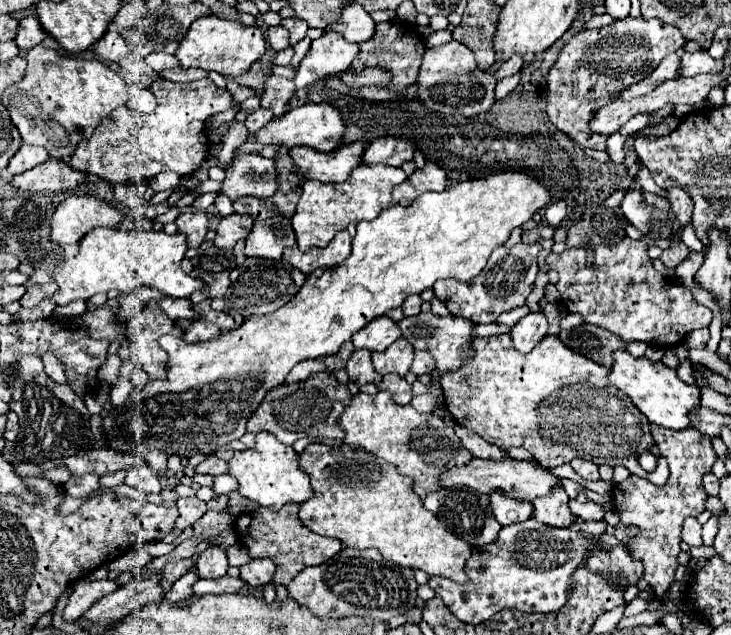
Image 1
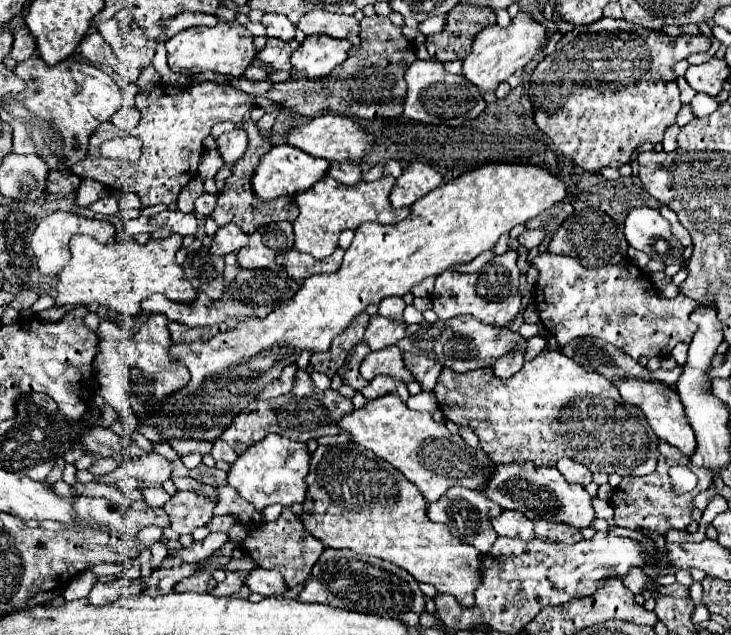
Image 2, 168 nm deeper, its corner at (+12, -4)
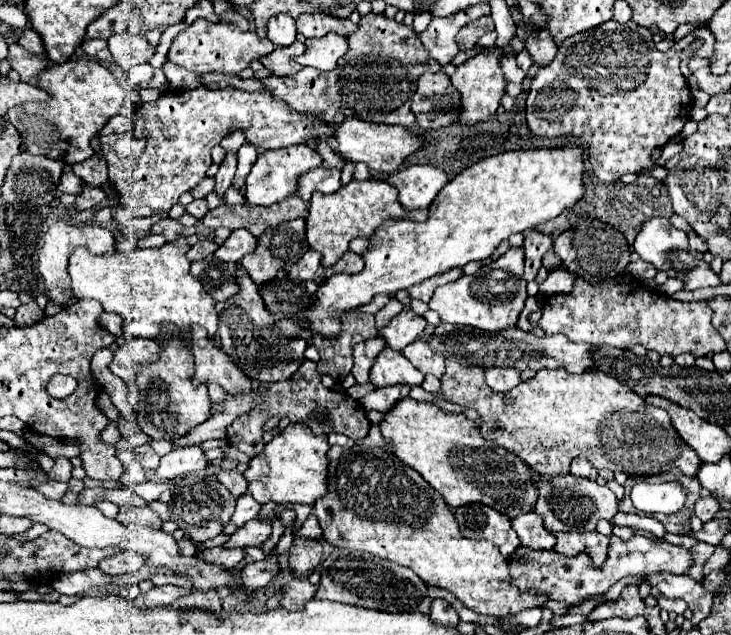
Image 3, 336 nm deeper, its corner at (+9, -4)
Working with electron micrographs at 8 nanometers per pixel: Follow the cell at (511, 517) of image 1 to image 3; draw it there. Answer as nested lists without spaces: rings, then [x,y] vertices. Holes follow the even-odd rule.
[[[531,512],[531,514],[521,514],[511,522],[523,546],[531,550],[553,550],[555,536],[543,526],[543,516]]]

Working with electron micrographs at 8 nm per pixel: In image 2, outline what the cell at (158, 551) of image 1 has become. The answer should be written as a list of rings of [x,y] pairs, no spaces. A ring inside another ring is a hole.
[[[214,532],[214,534],[206,536],[206,538],[200,540],[200,542],[192,542],[192,544],[186,546],[186,548],[172,550],[170,556],[178,556],[178,558],[182,558],[184,562],[190,562],[190,564],[202,562],[202,560],[208,558],[214,550],[218,550],[226,540],[228,540],[228,534],[226,534],[226,532]]]

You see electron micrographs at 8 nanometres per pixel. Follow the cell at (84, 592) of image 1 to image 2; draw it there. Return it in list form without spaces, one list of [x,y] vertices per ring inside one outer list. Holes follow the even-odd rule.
[[[114,578],[112,582],[96,582],[90,590],[88,604],[92,606],[104,606],[110,604],[122,596],[134,596],[140,594],[144,586],[138,580],[124,580],[124,578]]]

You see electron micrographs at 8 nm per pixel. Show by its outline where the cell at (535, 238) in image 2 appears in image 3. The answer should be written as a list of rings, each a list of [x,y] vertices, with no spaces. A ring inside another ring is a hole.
[[[529,232],[525,236],[525,244],[523,244],[523,250],[525,250],[525,274],[523,278],[527,282],[535,280],[539,268],[541,268],[541,258],[545,256],[545,252],[549,252],[553,246],[553,240],[547,236],[547,234],[541,234],[541,232]]]

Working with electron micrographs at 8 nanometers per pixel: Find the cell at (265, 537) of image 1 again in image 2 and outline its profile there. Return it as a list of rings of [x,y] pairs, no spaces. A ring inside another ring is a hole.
[[[282,508],[282,514],[276,522],[264,522],[260,526],[250,528],[240,546],[258,566],[268,570],[278,570],[284,576],[286,588],[296,588],[298,584],[304,584],[312,566],[326,548],[320,540],[308,534],[308,530],[304,530],[300,518],[292,512],[292,508]]]

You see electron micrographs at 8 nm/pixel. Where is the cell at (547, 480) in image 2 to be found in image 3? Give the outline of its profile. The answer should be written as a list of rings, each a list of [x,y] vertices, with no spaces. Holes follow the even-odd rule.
[[[543,476],[539,480],[539,502],[535,512],[543,516],[545,526],[551,532],[593,532],[597,522],[613,520],[619,512],[619,500],[607,486],[599,486],[595,480],[575,478],[575,476]]]

